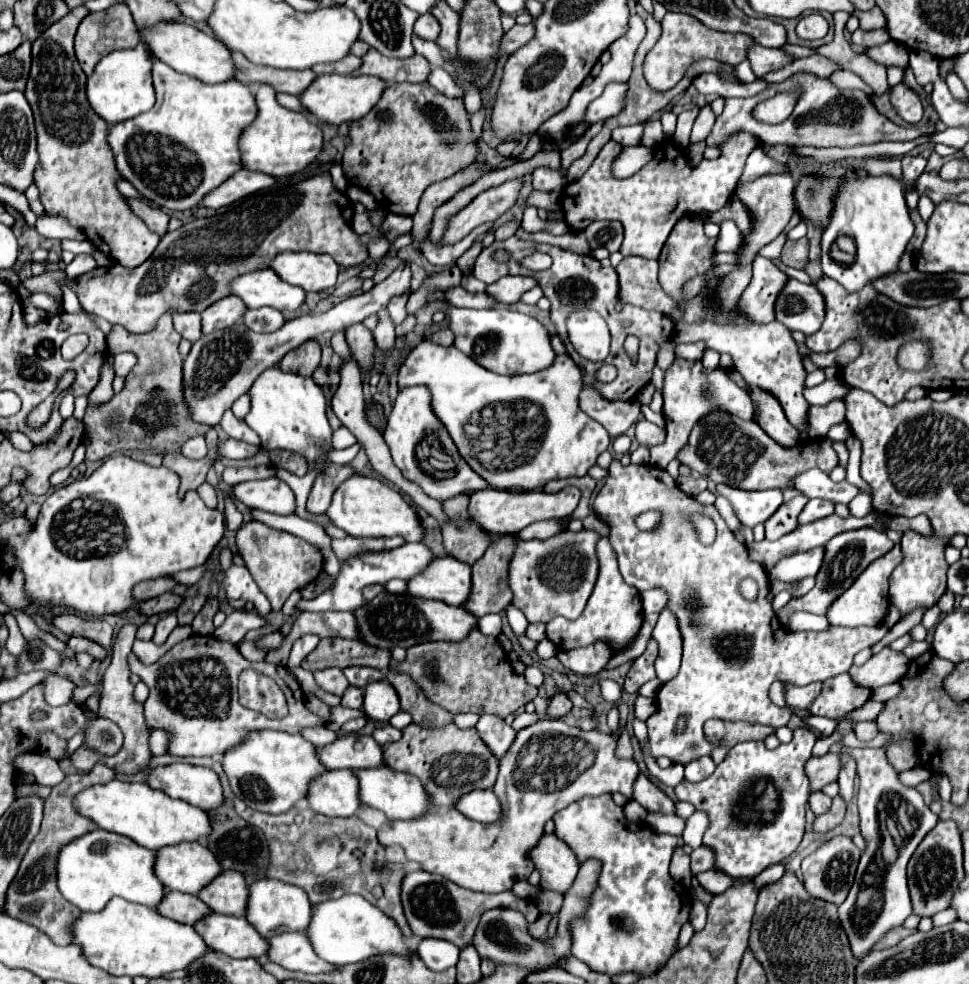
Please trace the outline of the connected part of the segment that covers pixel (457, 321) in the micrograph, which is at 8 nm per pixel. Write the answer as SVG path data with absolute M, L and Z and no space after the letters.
M435 302L430 305L434 310L448 312L450 316L450 330L454 332L456 340L454 346L470 356L474 362L484 366L486 370L498 374L526 374L526 372L540 372L554 364L556 352L550 344L550 332L540 324L536 318L514 312L514 310L466 310L456 308L452 304Z

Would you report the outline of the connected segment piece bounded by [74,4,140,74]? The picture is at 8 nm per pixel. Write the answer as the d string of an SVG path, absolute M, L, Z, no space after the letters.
M114 4L108 10L88 14L80 22L78 32L76 32L76 40L74 40L74 48L76 48L76 58L82 66L82 70L86 74L92 74L96 64L100 62L100 58L104 58L106 54L120 50L120 48L134 48L138 42L140 42L140 36L134 30L134 20L132 20L128 6L126 4Z

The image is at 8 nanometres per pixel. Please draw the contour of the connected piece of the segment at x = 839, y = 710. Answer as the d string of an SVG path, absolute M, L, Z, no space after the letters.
M840 674L828 682L824 682L822 694L814 700L810 706L810 712L814 716L826 716L840 720L848 712L864 706L870 698L870 690L864 686L858 686L848 674Z

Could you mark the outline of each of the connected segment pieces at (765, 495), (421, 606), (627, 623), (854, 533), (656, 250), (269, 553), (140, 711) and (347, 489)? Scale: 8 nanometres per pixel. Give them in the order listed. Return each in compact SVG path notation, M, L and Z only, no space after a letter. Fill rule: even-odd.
M718 484L716 492L732 504L736 516L748 528L754 528L756 524L764 524L784 504L784 494L777 488L762 490L762 492L746 492Z
M390 592L378 594L376 600L366 602L354 614L364 642L376 648L392 648L392 646L410 648L432 640L460 642L466 640L470 632L478 628L478 618L468 610L462 610L458 606L448 606L440 600L424 600L408 594L390 594Z
M602 538L598 542L596 552L600 558L600 574L598 574L598 582L594 586L594 592L592 592L582 616L576 620L566 620L562 616L556 616L546 626L546 636L554 642L554 646L558 650L588 646L588 644L594 644L598 640L604 640L608 646L612 646L614 654L620 654L620 652L628 650L634 644L636 636L640 634L640 628L642 628L640 592L624 582L624 578L618 570L616 552L610 546L608 538Z
M872 526L850 530L850 532L842 532L842 534L834 536L826 544L826 558L824 558L824 566L820 568L820 574L816 576L816 586L808 594L804 594L802 598L790 600L786 604L786 608L782 608L778 612L782 624L786 624L788 614L792 610L804 610L804 612L812 612L812 614L826 614L830 602L834 602L844 590L848 590L852 586L852 582L856 580L856 576L864 568L868 568L868 564L872 564L880 556L888 554L892 548L894 548L894 542L886 536L886 532L878 530L878 528L872 528Z
M740 132L740 134L734 134L726 144L720 146L722 150L722 156L718 160L704 160L698 168L692 168L692 166L686 166L682 162L660 162L660 160L654 160L652 162L652 168L642 168L640 172L636 172L634 176L630 178L624 178L624 180L616 180L610 176L610 162L612 158L620 152L620 144L610 140L602 150L600 154L596 156L596 160L592 162L592 166L588 168L588 172L582 176L582 180L578 180L576 184L570 184L564 194L562 194L562 212L566 216L566 222L570 224L572 230L580 232L584 230L590 222L594 220L604 220L604 218L614 218L614 220L620 220L624 224L624 244L622 244L622 254L624 256L642 256L642 258L658 258L672 226L684 216L684 214L692 214L692 212L700 212L700 210L708 210L708 212L714 212L714 210L720 210L720 206L724 206L724 202L728 202L728 198L734 194L736 190L736 184L744 172L744 164L746 164L746 158L748 154L758 146L758 140L752 136L752 134L746 134L746 132ZM678 200L686 200L688 204L688 210L678 210L676 214L672 214L672 210L676 208Z
M258 520L242 524L242 528L236 534L236 546L258 588L270 600L274 612L282 610L284 602L294 590L302 590L310 582L316 582L320 572L324 570L324 556L314 544L290 532L270 528Z
M126 624L118 638L114 640L114 656L112 656L112 662L110 666L104 670L104 692L102 692L102 698L100 698L100 710L98 710L98 716L102 718L108 718L112 722L116 722L120 726L120 730L124 732L124 746L122 750L112 756L112 758L104 758L100 754L92 754L92 750L88 750L86 746L80 746L70 762L72 766L78 770L78 772L90 772L94 768L96 762L104 762L108 768L112 768L114 772L118 774L138 774L138 772L144 772L150 768L150 762L154 758L152 750L150 750L150 726L146 724L146 716L144 716L144 704L136 702L134 698L134 686L130 682L130 666L128 666L128 654L132 652L132 644L134 644L134 636L136 634L136 626L134 624Z
M352 476L336 490L326 512L330 520L356 538L392 538L402 536L406 542L424 542L426 530L420 524L416 510L402 498L402 494L378 478Z

